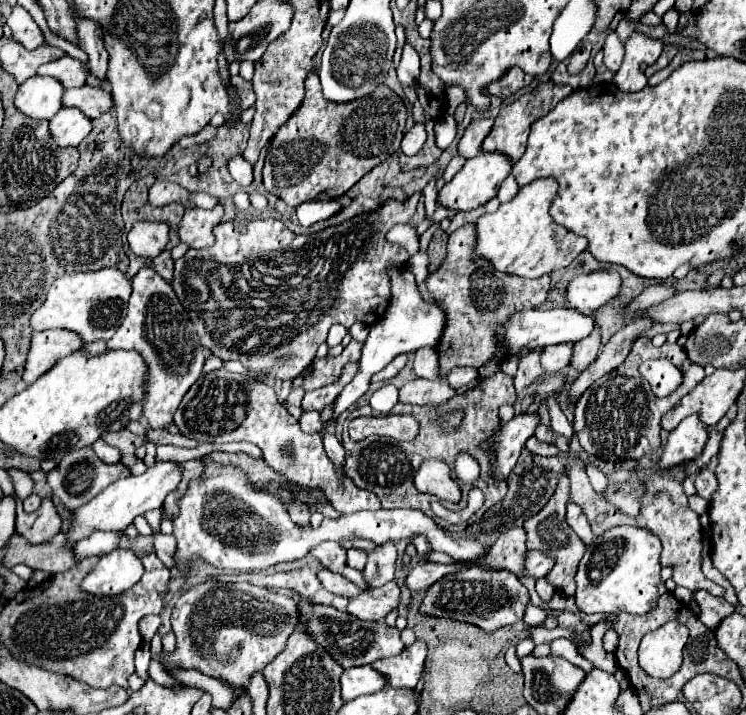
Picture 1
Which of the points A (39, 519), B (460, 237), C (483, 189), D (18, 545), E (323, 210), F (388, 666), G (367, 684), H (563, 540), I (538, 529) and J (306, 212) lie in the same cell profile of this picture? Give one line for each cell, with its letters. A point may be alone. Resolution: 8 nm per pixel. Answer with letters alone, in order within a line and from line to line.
A
B
C
D
E J
F
G
H I

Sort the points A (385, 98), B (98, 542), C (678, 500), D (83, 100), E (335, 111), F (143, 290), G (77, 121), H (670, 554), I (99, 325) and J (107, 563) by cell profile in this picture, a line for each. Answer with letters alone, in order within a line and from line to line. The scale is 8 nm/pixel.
A E
B
C H
D
F
G
I
J

